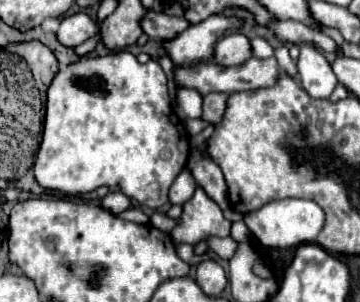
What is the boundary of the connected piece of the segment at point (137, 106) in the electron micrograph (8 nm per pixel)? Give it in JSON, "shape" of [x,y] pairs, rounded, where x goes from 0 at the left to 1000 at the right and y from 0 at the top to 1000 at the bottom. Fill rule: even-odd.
{"shape":[[[314,169],[281,189],[236,195],[169,222],[131,308],[131,374],[114,487],[97,520],[97,593],[119,626],[219,646],[269,619],[336,626],[358,659],[419,692],[464,672],[464,639],[525,520],[525,447],[475,361],[464,255],[442,209],[392,215],[353,169]]]}

